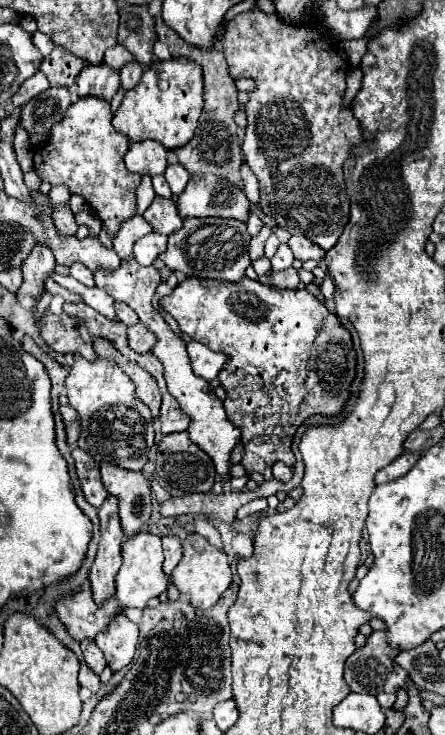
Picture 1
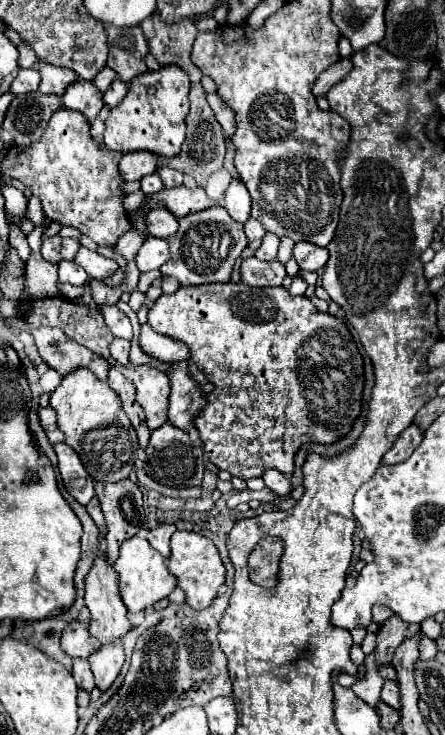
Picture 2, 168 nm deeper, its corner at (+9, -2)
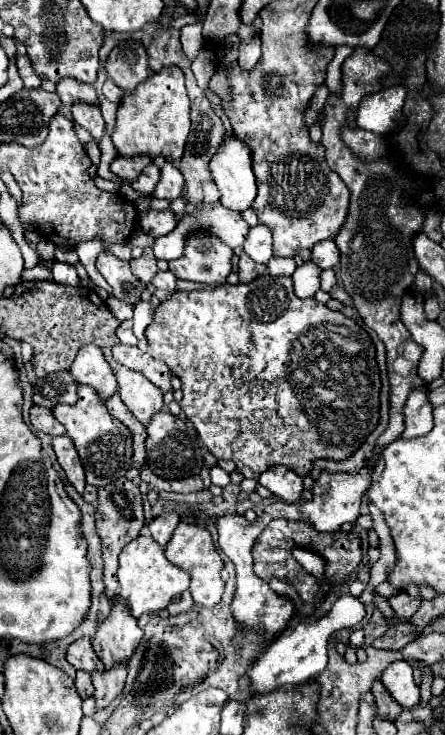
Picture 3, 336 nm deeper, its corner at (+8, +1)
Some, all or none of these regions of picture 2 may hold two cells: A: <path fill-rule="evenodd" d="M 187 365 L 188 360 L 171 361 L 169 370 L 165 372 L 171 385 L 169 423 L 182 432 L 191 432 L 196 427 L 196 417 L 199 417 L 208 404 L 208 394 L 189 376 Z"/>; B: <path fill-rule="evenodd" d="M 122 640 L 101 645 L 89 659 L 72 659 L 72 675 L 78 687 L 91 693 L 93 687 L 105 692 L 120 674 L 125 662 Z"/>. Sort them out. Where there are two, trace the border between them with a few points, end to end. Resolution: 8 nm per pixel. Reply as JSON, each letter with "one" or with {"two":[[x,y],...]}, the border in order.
{"A":"one","B":{"two":[[88,659],[89,669],[96,686]]}}

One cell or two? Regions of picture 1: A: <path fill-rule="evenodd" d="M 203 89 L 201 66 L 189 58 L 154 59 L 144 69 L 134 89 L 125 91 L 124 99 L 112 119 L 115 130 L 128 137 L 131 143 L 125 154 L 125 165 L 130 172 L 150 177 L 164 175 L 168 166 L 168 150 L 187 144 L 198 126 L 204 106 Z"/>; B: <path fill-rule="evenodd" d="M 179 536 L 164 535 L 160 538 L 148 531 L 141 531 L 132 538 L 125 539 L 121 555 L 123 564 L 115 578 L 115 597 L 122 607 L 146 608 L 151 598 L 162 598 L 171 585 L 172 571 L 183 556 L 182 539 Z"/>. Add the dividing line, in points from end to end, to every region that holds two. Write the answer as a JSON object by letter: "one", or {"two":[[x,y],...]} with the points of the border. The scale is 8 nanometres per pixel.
{"A":{"two":[[131,143],[151,139],[158,141],[168,149]]},"B":{"two":[[161,538],[160,543],[164,558],[162,569],[169,578]]}}

